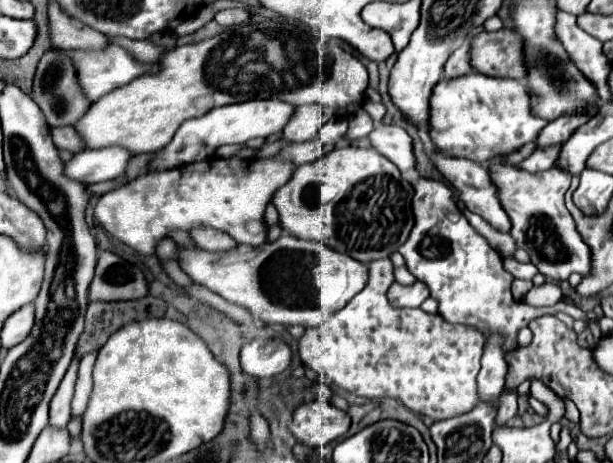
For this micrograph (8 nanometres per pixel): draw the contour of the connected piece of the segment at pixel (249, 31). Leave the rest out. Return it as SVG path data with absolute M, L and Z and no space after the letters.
M287 19L243 23L227 31L221 31L209 39L175 47L159 59L159 69L161 71L141 75L131 83L117 87L115 91L103 95L85 111L83 119L75 123L75 131L79 131L79 137L85 141L85 149L123 147L131 151L131 155L155 153L173 139L175 131L181 127L183 121L201 117L213 107L249 101L253 99L253 95L257 99L265 99L265 97L281 99L295 107L305 103L335 105L335 101L339 107L351 107L351 105L361 105L367 89L367 69L357 57L343 51L339 45L333 45L331 39L321 39L309 27L305 27L303 33L301 27L287 23Z

